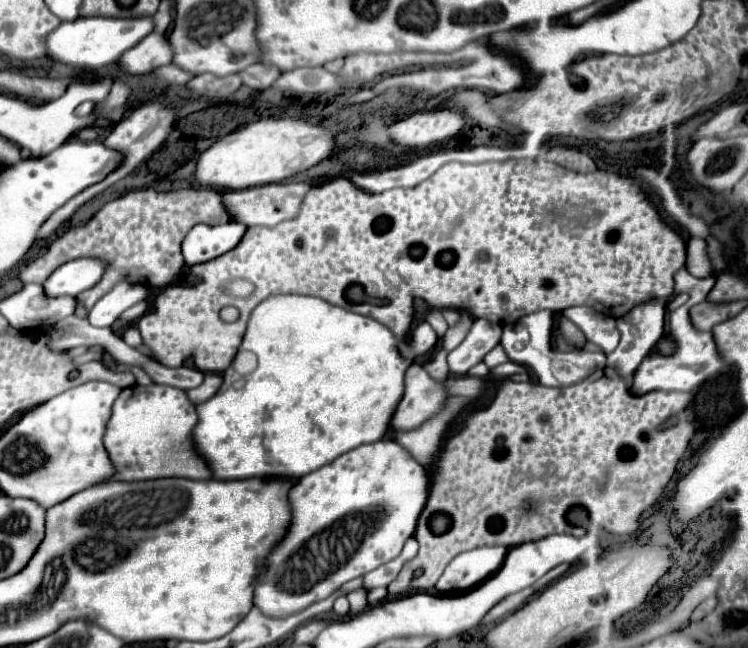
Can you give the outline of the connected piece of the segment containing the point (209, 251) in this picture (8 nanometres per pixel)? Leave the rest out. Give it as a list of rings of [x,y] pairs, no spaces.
[[[227,222],[221,226],[197,224],[183,240],[183,256],[187,266],[209,262],[229,250],[233,250],[247,228],[239,222]]]

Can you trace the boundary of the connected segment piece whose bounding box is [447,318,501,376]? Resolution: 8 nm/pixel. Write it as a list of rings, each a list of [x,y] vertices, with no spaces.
[[[475,320],[471,332],[461,342],[459,348],[449,352],[449,370],[455,376],[463,376],[469,372],[471,366],[479,364],[483,356],[501,340],[501,326],[489,320]]]

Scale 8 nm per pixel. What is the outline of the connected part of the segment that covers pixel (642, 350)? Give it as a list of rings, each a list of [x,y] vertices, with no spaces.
[[[651,300],[647,304],[633,308],[627,316],[617,320],[617,328],[621,332],[621,342],[611,354],[607,354],[607,366],[615,368],[623,378],[627,378],[627,382],[631,382],[639,362],[655,348],[655,344],[661,340],[661,336],[665,332],[663,330],[665,328],[665,306],[663,306],[663,302]]]

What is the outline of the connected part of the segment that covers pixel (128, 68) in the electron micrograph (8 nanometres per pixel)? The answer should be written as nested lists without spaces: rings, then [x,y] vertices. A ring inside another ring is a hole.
[[[151,32],[135,48],[119,58],[119,66],[127,74],[147,74],[159,66],[171,64],[171,42],[165,34]]]

